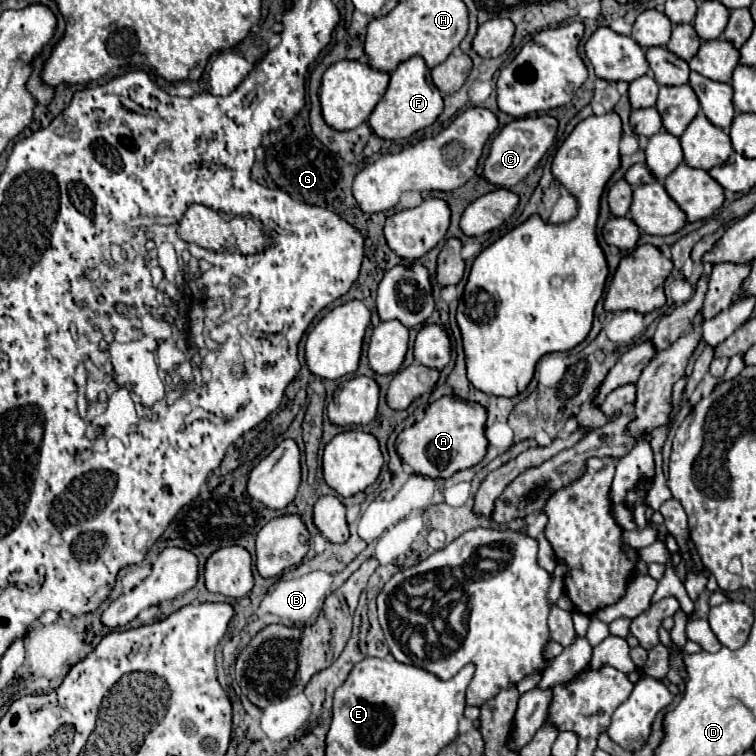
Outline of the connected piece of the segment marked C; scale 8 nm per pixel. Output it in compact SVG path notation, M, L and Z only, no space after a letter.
M540 115L540 117L526 117L526 119L514 119L510 121L492 141L488 159L484 163L484 177L488 183L496 187L512 187L518 181L522 181L544 157L544 153L550 149L554 143L558 129L558 121L550 115Z

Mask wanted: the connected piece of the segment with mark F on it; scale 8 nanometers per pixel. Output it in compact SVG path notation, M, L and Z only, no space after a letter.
M410 57L408 61L402 61L396 71L392 71L390 85L382 97L382 101L372 111L368 123L382 139L404 139L416 133L418 129L424 129L432 125L438 115L444 109L444 99L440 89L436 89L430 69L424 65L422 57Z

